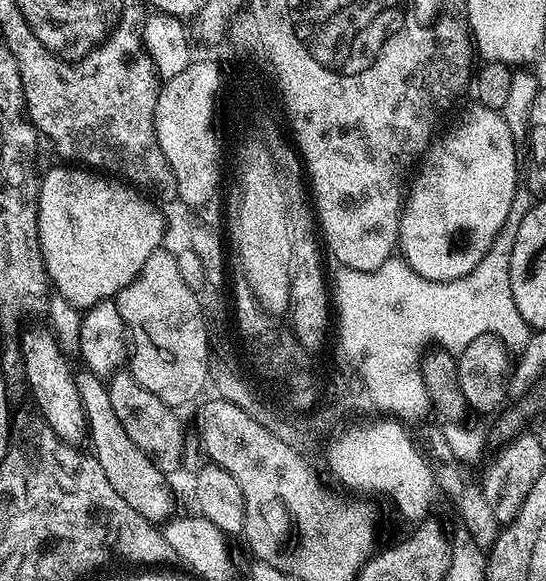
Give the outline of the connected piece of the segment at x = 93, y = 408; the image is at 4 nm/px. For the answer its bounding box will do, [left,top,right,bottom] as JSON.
[76,371,177,523]

